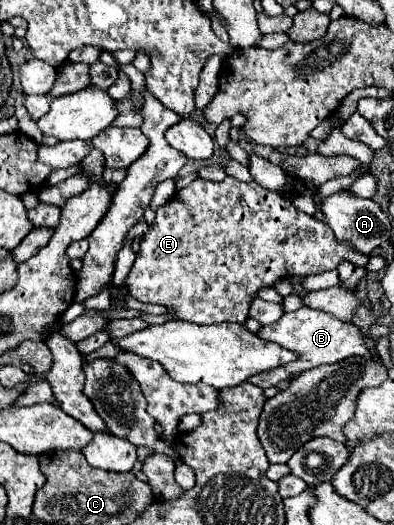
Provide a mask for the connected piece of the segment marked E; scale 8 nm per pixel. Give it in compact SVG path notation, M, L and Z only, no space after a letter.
M284 169L284 173L286 173L286 187L282 187L280 191L270 191L270 189L262 187L260 183L254 183L254 181L244 183L244 181L234 179L234 177L226 177L224 181L218 181L218 183L206 181L206 179L196 179L186 189L178 191L166 205L156 209L156 219L140 241L140 250L136 254L136 259L126 280L128 293L142 303L168 307L170 313L182 321L190 321L190 323L198 323L198 325L214 325L214 323L240 323L242 325L248 319L248 307L250 307L250 301L256 297L256 293L264 287L272 287L278 279L316 275L322 271L336 269L342 261L350 261L356 267L364 267L368 263L368 255L360 255L360 251L354 251L354 247L350 247L350 243L338 243L334 233L330 231L330 227L326 227L326 223L322 223L322 221L318 221L318 219L314 219L314 217L310 217L294 207L292 201L294 201L294 197L298 197L298 191L294 187L296 175L288 169Z

